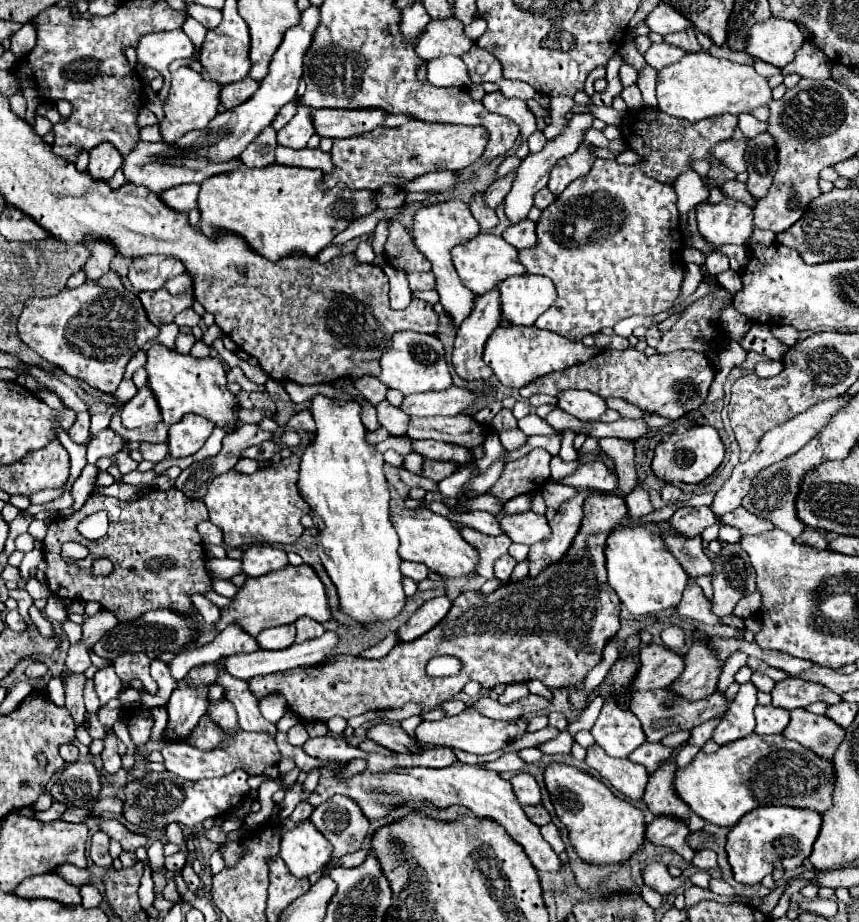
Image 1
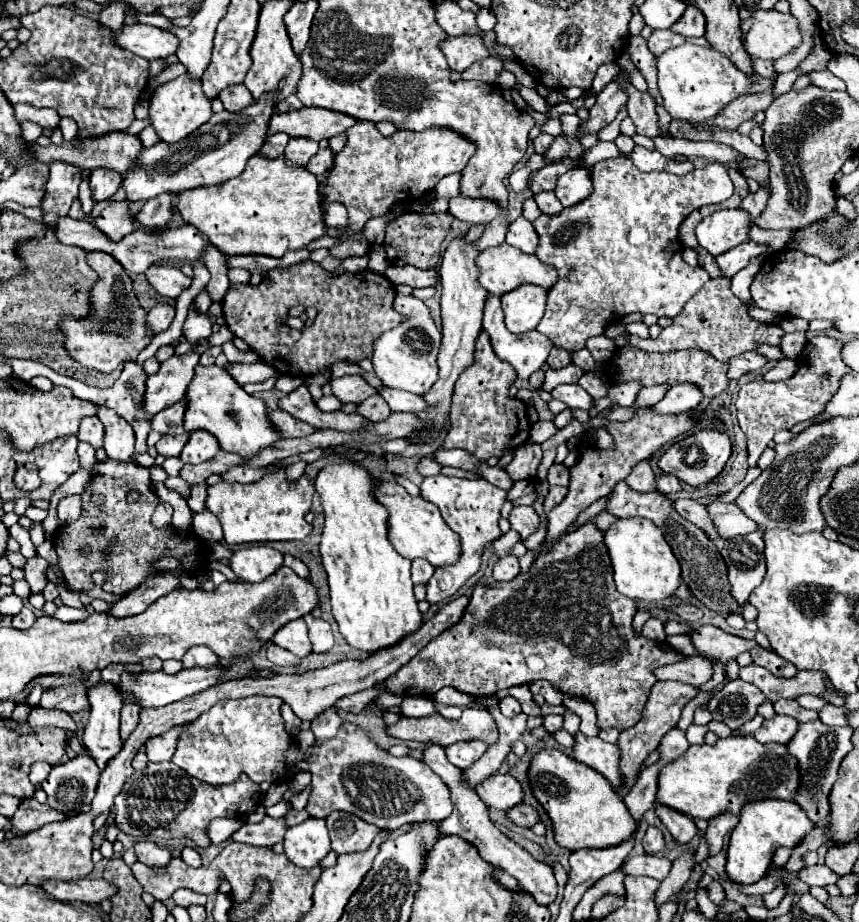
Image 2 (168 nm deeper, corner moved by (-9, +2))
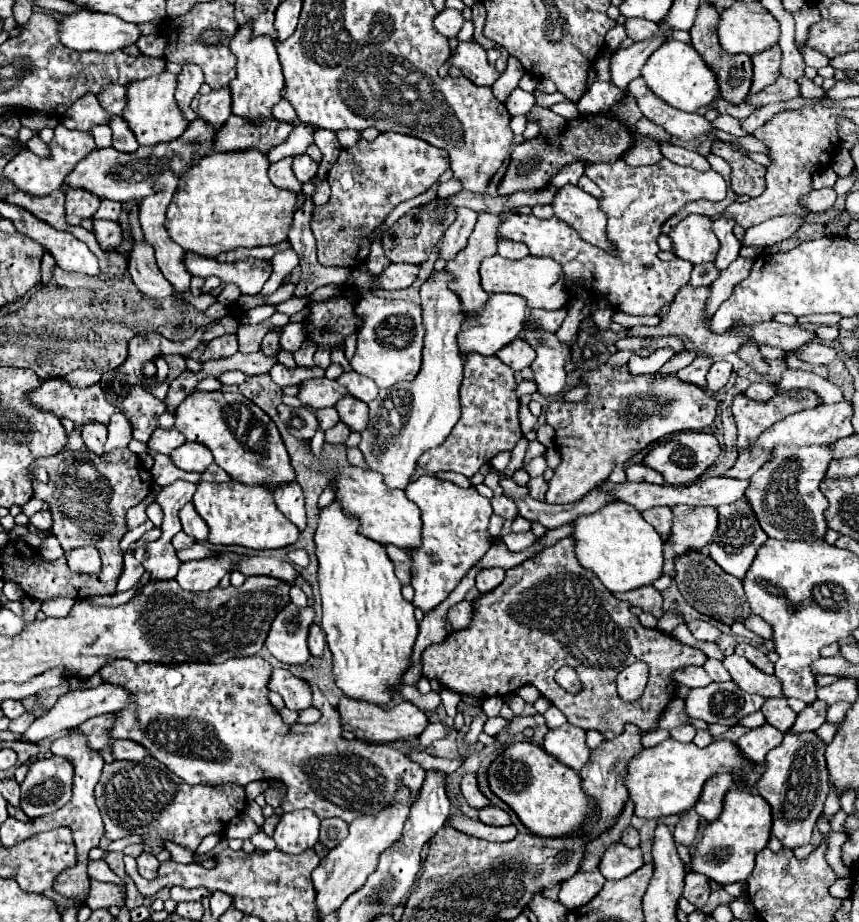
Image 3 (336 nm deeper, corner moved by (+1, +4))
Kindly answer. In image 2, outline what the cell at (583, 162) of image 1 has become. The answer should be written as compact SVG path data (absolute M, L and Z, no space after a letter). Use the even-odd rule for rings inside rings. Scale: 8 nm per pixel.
M574 168L558 178L558 186L554 192L562 206L568 208L592 194L592 180L584 168Z

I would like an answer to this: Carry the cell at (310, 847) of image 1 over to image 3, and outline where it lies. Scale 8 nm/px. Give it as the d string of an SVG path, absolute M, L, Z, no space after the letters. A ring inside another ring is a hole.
M310 810L284 812L272 838L276 840L278 850L286 854L302 854L318 842L318 826L320 818Z

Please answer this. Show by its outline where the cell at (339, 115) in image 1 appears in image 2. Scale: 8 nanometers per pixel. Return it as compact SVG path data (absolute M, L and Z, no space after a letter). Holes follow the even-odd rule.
M300 108L286 114L274 112L268 122L268 134L284 132L292 138L308 138L320 142L322 138L332 138L336 134L346 132L354 124L356 120L334 110Z

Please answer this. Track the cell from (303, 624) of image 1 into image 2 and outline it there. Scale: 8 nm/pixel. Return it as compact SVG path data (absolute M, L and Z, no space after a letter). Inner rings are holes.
M306 614L304 620L306 620L308 630L310 630L310 640L312 640L314 652L330 652L332 650L332 644L334 644L330 624L326 620L314 618L312 614Z

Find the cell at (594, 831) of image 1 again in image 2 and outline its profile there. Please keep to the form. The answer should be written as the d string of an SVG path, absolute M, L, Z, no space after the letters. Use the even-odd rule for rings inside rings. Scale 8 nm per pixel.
M544 748L536 752L530 760L528 780L534 798L552 820L556 844L570 852L580 848L610 848L628 840L636 830L636 822L630 818L622 796L606 782L606 778L560 750Z

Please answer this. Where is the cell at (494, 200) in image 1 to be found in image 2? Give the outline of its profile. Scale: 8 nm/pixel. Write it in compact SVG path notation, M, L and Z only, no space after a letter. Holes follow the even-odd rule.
M464 196L450 198L450 214L470 226L488 224L492 218L496 218L498 212L500 212L500 206L484 198L476 198L476 200L464 198Z

